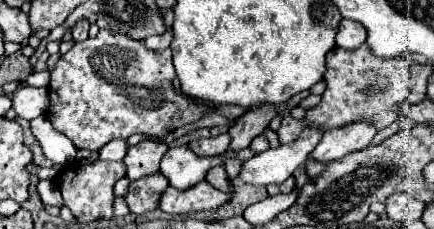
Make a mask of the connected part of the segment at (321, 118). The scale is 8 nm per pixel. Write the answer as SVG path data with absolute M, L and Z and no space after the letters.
M362 44L356 50L342 50L342 48L330 50L326 56L326 72L324 72L326 89L320 104L310 108L304 120L286 116L278 130L278 140L282 144L294 142L308 126L318 128L322 133L334 128L342 128L346 124L354 124L354 122L370 122L374 124L376 130L390 126L400 118L400 106L408 100L414 88L416 78L412 76L410 70L412 70L412 60L376 58L370 52L368 44Z

